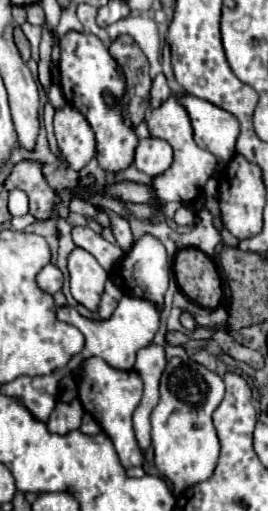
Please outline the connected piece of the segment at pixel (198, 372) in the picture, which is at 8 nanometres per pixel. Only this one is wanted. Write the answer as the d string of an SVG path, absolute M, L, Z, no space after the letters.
M172 358L166 364L160 382L160 402L152 412L152 446L156 454L156 468L180 494L190 486L206 482L220 456L220 440L212 422L214 410L224 398L224 380L196 362Z

